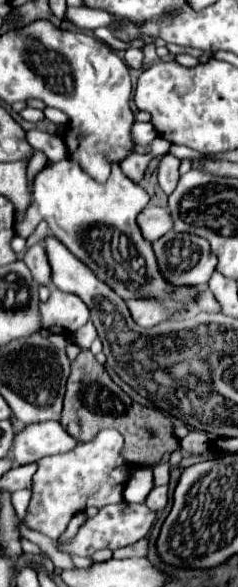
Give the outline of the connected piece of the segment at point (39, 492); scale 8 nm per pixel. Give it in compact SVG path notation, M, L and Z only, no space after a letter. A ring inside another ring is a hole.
M103 429L93 441L79 443L73 451L43 457L37 463L37 473L33 475L33 497L25 519L27 527L57 541L65 533L67 523L75 513L85 511L87 507L101 509L109 503L119 503L129 469L129 463L125 463L119 455L121 447L121 433L115 429Z

